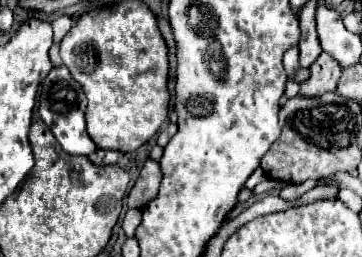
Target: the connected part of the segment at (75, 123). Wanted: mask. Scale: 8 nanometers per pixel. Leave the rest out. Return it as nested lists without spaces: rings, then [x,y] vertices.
[[[66,66],[52,68],[50,74],[42,80],[40,86],[40,98],[38,98],[38,114],[46,122],[46,126],[54,132],[56,140],[68,154],[92,154],[96,150],[94,142],[84,136],[86,124],[84,124],[84,110],[86,110],[86,96],[82,86],[68,74]]]

